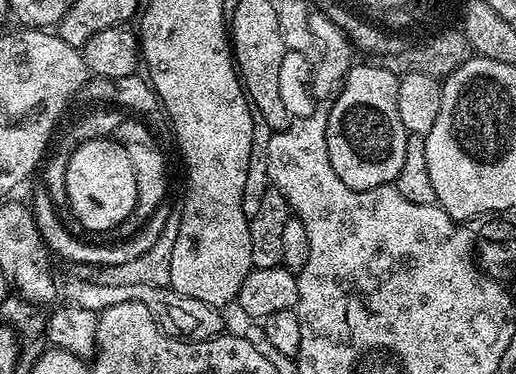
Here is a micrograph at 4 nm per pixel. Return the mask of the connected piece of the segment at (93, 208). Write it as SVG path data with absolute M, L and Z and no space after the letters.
M112 136L86 140L67 155L68 163L64 166L64 194L66 203L73 210L74 216L81 222L85 231L112 230L115 226L127 223L136 210L138 200L138 180L134 180L134 164L126 156L126 148Z

